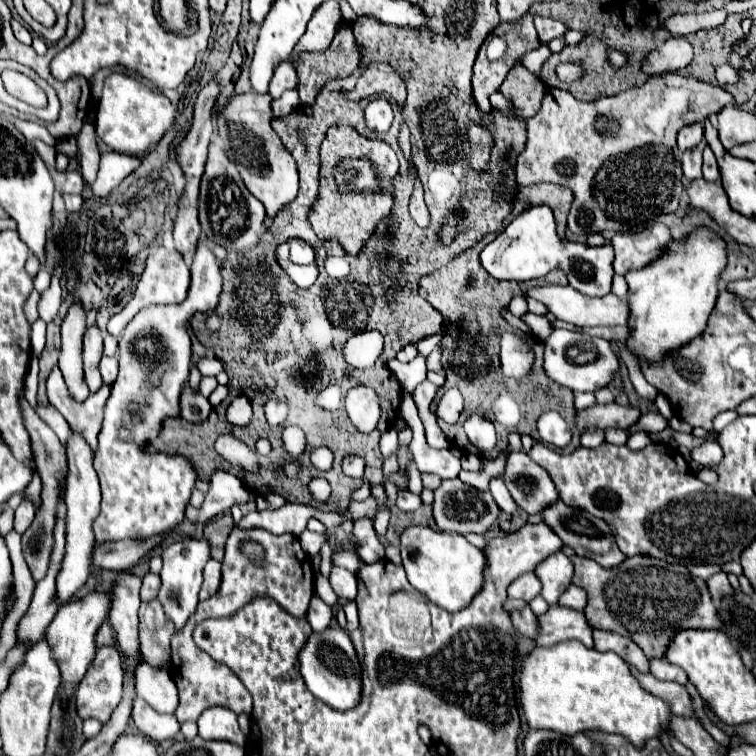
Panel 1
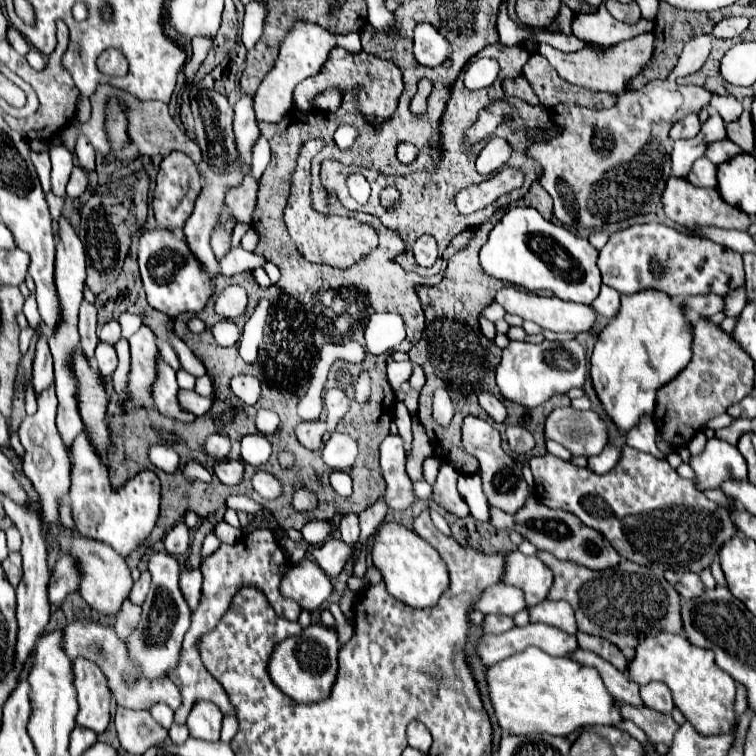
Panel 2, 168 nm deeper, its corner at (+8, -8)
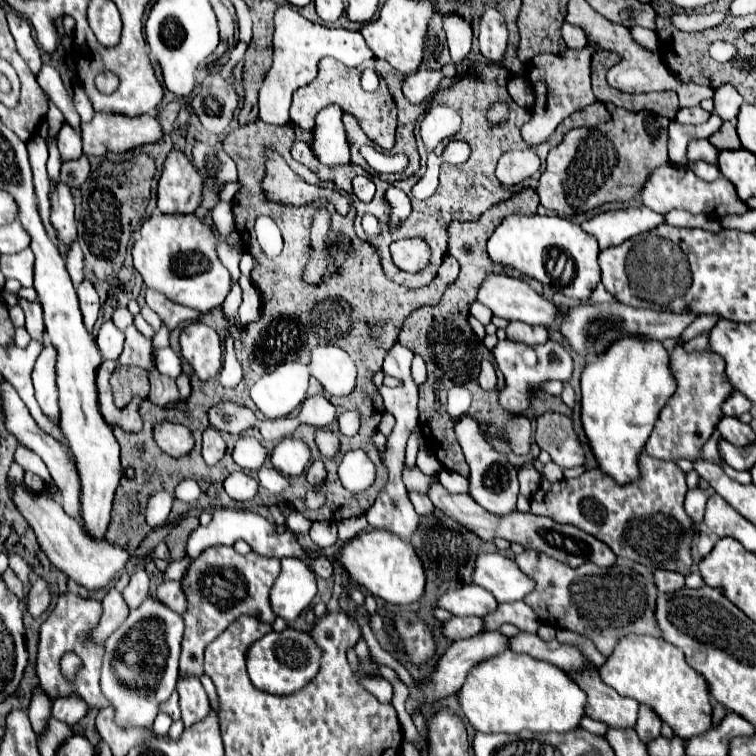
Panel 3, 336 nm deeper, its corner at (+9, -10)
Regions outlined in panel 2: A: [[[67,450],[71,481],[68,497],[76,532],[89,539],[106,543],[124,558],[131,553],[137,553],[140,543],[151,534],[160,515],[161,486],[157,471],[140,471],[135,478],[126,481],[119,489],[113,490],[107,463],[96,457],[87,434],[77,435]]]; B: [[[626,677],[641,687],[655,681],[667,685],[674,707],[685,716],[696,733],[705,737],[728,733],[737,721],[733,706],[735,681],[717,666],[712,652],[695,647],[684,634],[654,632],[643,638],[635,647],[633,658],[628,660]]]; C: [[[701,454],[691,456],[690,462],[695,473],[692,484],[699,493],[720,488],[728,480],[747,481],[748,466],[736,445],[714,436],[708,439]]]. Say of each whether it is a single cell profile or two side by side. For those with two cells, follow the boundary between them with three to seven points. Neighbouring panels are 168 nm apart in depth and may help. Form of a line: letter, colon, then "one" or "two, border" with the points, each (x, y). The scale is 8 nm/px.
A: one
B: one
C: one

